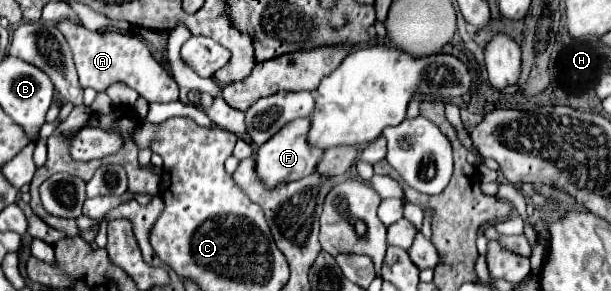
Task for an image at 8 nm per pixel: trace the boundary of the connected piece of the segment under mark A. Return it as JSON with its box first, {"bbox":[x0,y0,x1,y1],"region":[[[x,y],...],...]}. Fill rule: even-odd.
{"bbox":[56,19,180,103],"region":[[[70,19],[58,21],[56,27],[66,37],[68,45],[72,49],[82,87],[106,91],[114,83],[126,83],[128,87],[136,89],[150,103],[168,103],[168,101],[180,99],[178,83],[168,73],[168,69],[160,61],[156,61],[156,57],[148,49],[148,43],[142,41],[138,35],[110,31],[110,29],[90,31]]]}

